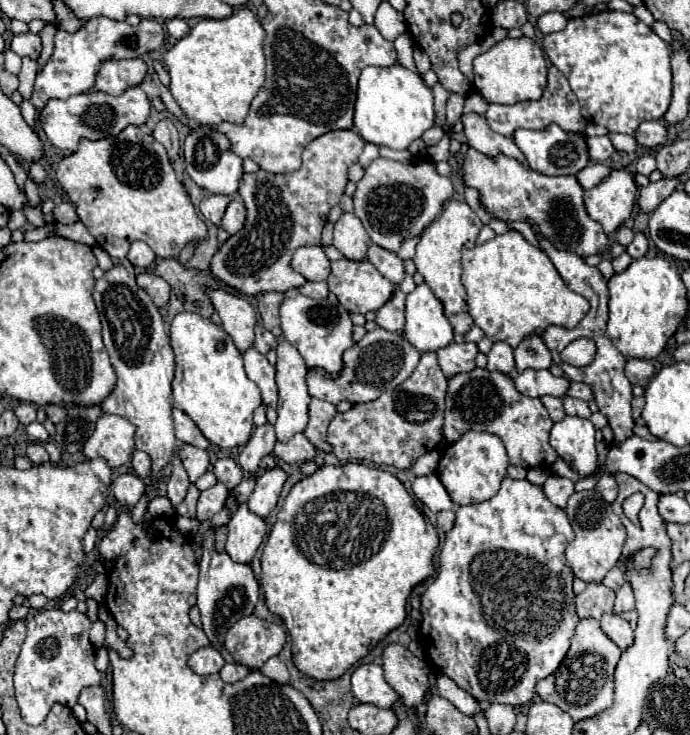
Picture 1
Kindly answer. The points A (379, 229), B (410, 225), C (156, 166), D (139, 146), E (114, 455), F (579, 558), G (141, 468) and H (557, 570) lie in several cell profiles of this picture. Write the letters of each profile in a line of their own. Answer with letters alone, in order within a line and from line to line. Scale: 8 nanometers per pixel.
A B
C D
E
F
G
H

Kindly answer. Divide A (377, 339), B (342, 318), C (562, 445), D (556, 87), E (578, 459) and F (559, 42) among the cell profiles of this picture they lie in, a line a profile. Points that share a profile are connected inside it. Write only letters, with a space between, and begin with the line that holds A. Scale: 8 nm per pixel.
A
B
C E
D
F

